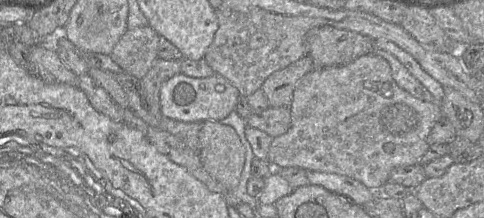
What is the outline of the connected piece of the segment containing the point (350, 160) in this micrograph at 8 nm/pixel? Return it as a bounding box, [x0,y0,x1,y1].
[267,53,443,191]

